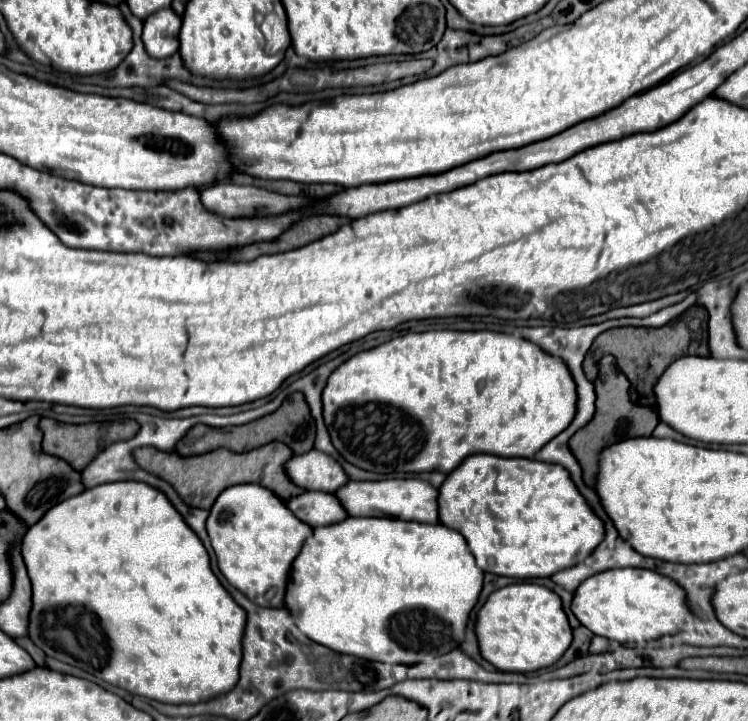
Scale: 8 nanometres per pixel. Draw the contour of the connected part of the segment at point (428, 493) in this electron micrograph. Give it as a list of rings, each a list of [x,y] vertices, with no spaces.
[[[383,479],[383,481],[349,481],[335,491],[335,497],[347,509],[349,517],[395,517],[417,523],[437,521],[437,489],[421,479]]]

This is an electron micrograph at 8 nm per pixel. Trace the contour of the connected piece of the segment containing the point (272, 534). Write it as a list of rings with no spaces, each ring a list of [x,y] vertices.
[[[233,485],[217,497],[207,517],[207,533],[225,579],[261,607],[283,607],[287,573],[311,527],[297,521],[285,503],[261,485]]]

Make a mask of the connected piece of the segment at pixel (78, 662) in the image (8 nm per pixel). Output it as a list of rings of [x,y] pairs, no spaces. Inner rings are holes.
[[[117,481],[117,483],[105,483],[105,485],[97,485],[93,489],[85,489],[77,497],[69,497],[69,501],[61,501],[61,505],[55,505],[53,509],[49,509],[49,513],[45,513],[45,517],[41,517],[41,521],[37,521],[33,527],[27,529],[27,533],[23,537],[23,559],[25,559],[29,579],[31,579],[31,585],[33,585],[33,607],[31,607],[31,613],[29,613],[29,639],[39,649],[43,649],[45,655],[55,657],[55,659],[59,659],[63,663],[69,663],[73,667],[79,667],[79,669],[83,669],[83,671],[87,671],[87,673],[91,673],[91,675],[95,675],[95,677],[99,677],[99,679],[103,679],[111,685],[117,685],[117,687],[121,687],[129,693],[149,697],[149,699],[155,699],[155,701],[161,701],[161,703],[197,703],[197,701],[205,701],[209,697],[215,697],[217,693],[229,691],[237,683],[237,673],[239,673],[239,663],[241,663],[241,629],[245,629],[245,611],[231,599],[231,595],[223,589],[219,579],[213,575],[213,571],[209,567],[209,555],[207,555],[203,543],[191,531],[191,527],[181,521],[181,515],[177,513],[177,509],[173,509],[173,505],[169,505],[169,499],[159,489],[153,489],[151,485],[145,485],[145,483],[139,483],[139,481]]]

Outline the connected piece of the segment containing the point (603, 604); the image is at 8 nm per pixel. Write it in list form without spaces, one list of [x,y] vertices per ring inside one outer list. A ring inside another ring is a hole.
[[[611,569],[597,573],[589,579],[585,579],[577,591],[573,593],[571,611],[579,619],[583,627],[587,627],[591,633],[627,643],[627,641],[651,641],[659,639],[663,635],[673,633],[673,629],[681,629],[681,621],[685,621],[685,593],[681,593],[679,585],[673,585],[667,577],[661,577],[659,573],[653,573],[649,569]]]

